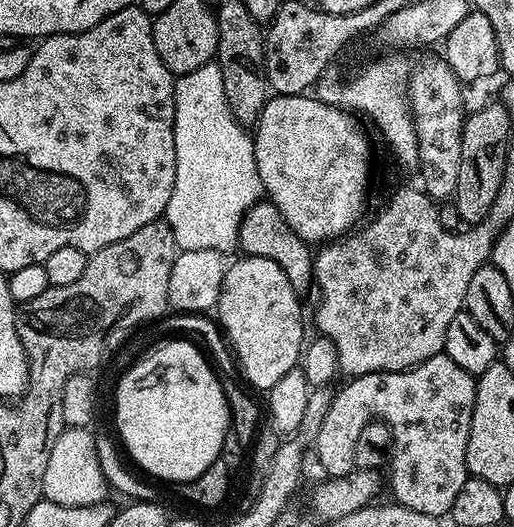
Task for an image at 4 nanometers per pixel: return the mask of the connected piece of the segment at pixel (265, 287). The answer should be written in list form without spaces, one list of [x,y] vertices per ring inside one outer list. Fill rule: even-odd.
[[[245,255],[239,258],[239,261],[229,262],[223,275],[216,306],[217,320],[236,358],[237,368],[242,368],[241,376],[245,384],[269,391],[299,364],[303,356],[300,295],[292,283],[288,283],[288,275],[284,275],[284,271],[280,271],[272,259]]]

